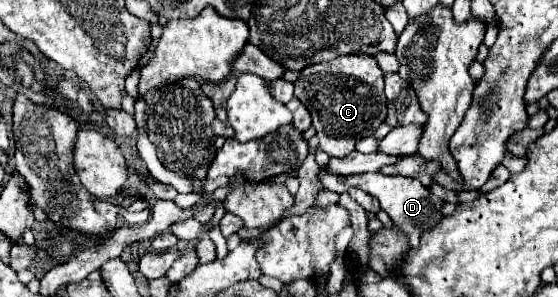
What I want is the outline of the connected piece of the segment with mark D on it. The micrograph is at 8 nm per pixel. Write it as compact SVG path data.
M320 171L320 181L324 183L326 189L330 191L336 191L336 193L344 193L348 191L348 187L362 187L368 195L376 197L380 201L380 207L382 211L386 211L390 215L390 219L394 221L396 227L400 227L400 231L404 231L404 235L408 235L408 243L412 247L418 247L420 245L420 235L424 229L430 229L434 227L440 219L442 219L442 207L444 207L444 201L428 189L424 187L418 179L412 179L412 177L388 177L388 175L382 175L382 173L364 173L364 175L350 175L350 177L336 177L336 175L330 175L326 171Z

